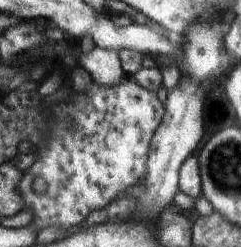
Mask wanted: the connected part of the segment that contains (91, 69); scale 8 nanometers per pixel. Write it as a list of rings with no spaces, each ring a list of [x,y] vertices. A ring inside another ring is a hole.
[[[94,47],[87,52],[81,52],[79,62],[98,83],[113,86],[125,74],[119,59],[120,50]]]

